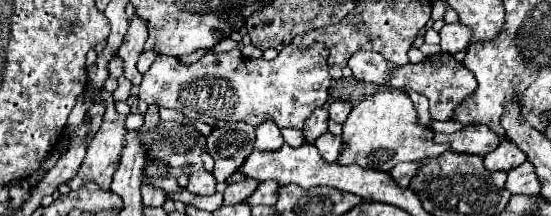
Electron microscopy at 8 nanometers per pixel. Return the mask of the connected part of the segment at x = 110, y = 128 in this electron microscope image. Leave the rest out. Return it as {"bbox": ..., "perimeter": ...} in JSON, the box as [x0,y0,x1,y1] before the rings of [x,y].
{"bbox":[69,112,125,190],"perimeter":[[[105,112],[103,124],[87,148],[87,156],[73,180],[69,180],[71,190],[79,190],[85,182],[95,182],[101,190],[109,190],[117,162],[121,158],[121,144],[125,136],[125,116],[117,112]]]}

